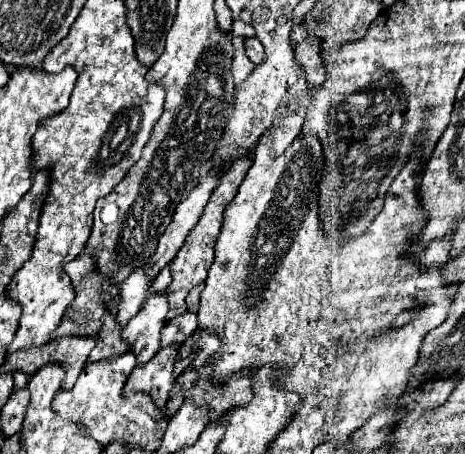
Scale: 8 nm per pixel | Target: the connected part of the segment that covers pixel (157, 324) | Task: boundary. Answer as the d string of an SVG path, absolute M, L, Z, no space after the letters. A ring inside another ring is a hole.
M166 294L148 298L146 306L124 326L122 340L136 354L136 364L148 362L160 349L160 334L166 318Z

